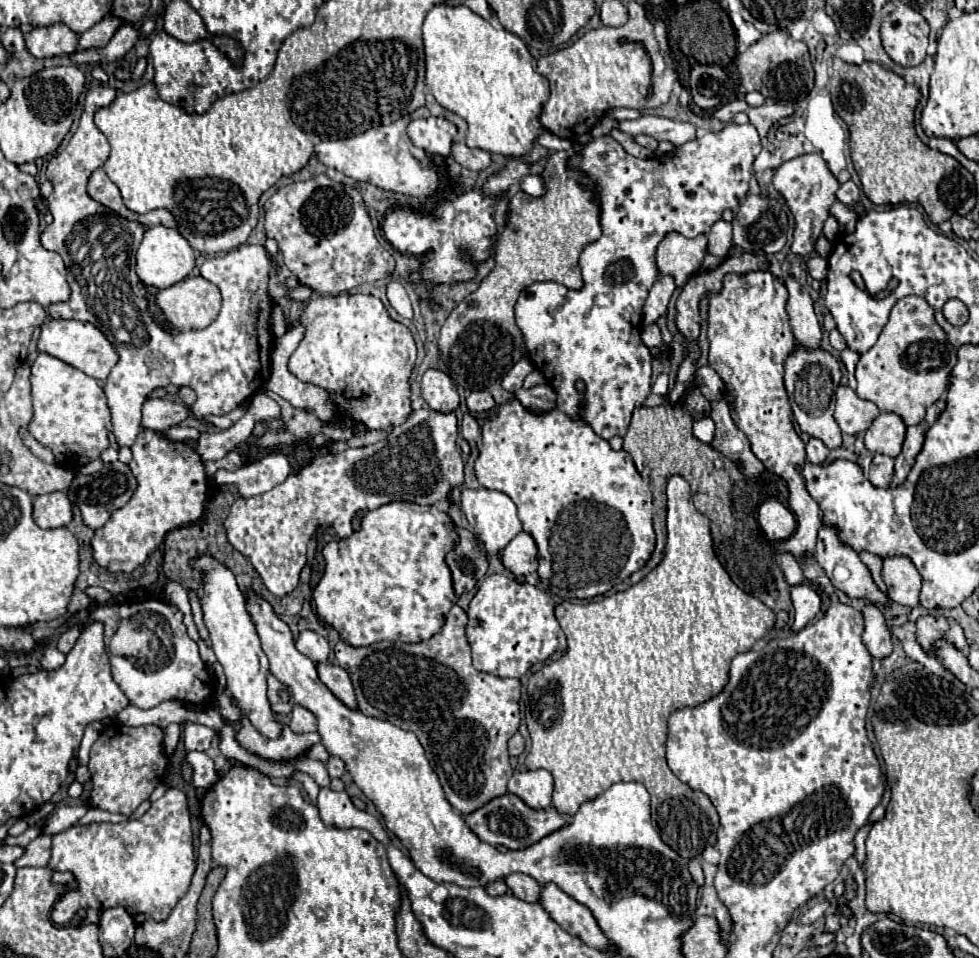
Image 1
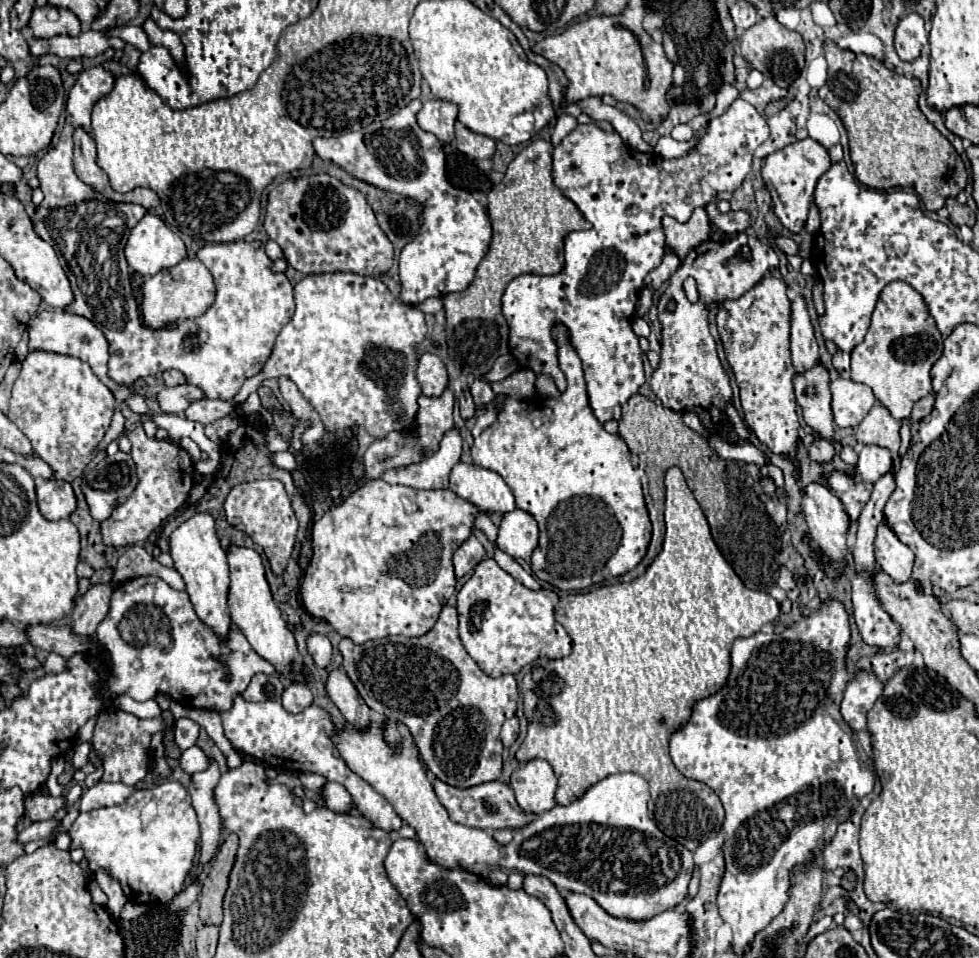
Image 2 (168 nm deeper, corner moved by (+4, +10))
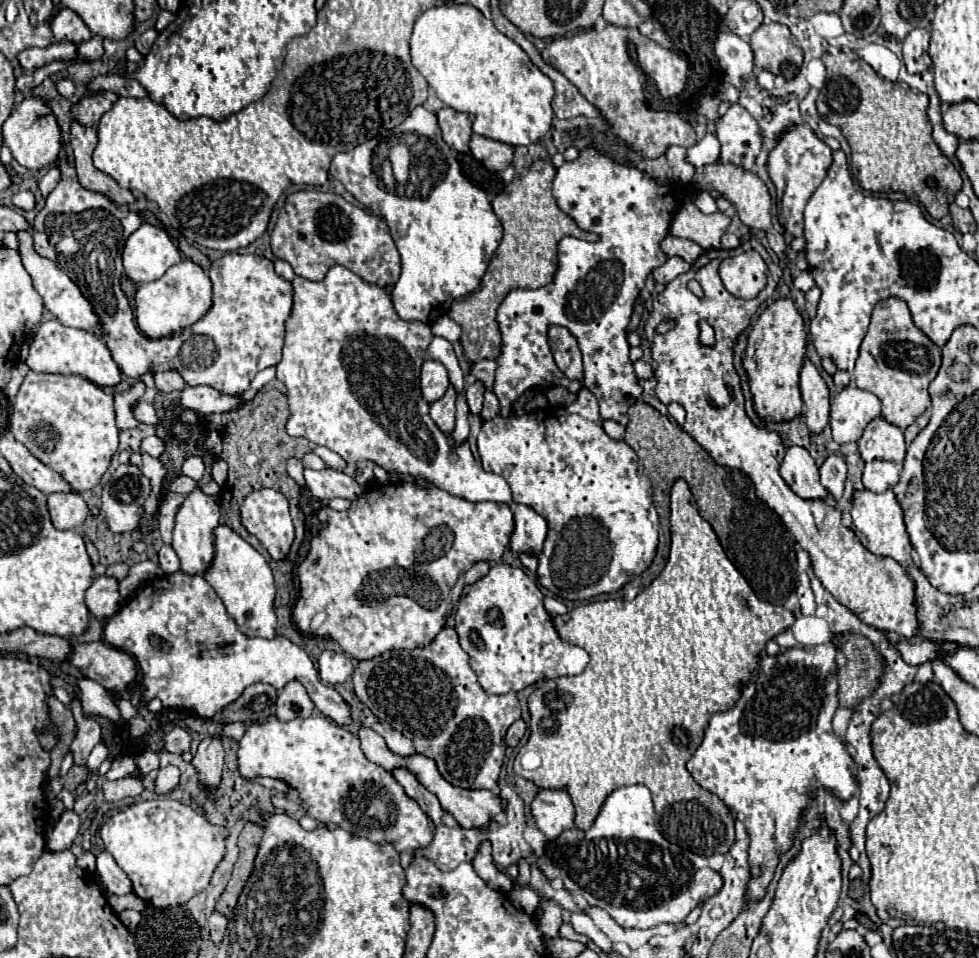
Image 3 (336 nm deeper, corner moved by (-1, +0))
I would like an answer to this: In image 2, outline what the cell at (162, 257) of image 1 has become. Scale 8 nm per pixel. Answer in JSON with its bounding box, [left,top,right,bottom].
[125,213,187,275]

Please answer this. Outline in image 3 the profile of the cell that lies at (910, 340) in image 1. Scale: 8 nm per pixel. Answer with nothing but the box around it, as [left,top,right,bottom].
[856,297,940,429]

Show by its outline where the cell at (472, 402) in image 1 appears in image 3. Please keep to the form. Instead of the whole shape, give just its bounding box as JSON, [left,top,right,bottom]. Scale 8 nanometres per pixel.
[480,391,500,421]

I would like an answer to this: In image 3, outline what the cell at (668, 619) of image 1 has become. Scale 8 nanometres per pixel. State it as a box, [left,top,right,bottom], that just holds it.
[514,479,794,857]

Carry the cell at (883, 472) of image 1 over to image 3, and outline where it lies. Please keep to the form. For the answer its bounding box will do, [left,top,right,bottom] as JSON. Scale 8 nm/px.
[862,461,900,493]

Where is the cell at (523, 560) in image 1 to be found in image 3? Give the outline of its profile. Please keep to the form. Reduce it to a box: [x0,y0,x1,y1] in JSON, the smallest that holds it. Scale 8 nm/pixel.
[510,505,546,572]

